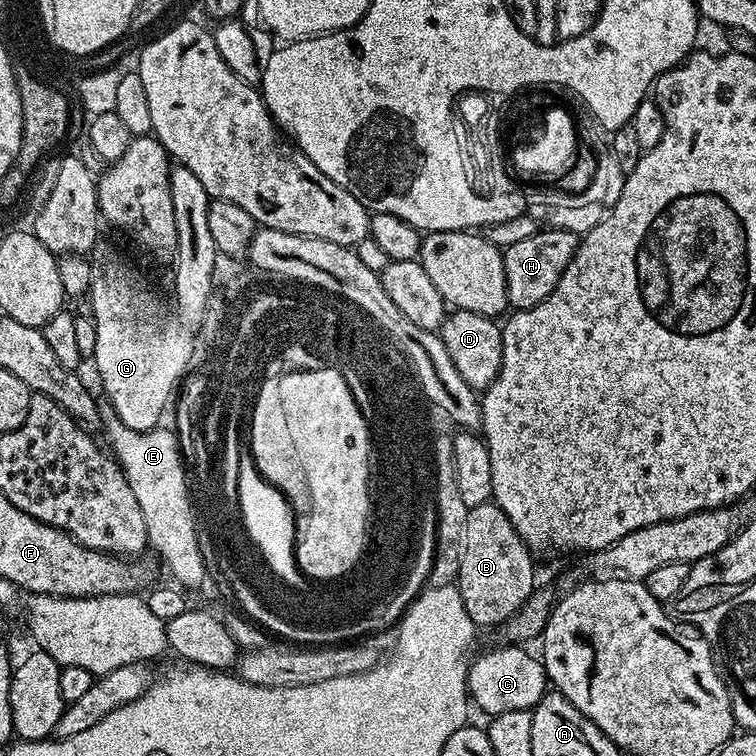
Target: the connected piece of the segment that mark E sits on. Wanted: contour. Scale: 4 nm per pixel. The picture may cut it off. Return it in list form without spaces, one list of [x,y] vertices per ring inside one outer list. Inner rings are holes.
[[[111,406],[101,407],[100,419],[103,431],[108,431],[108,440],[112,443],[111,455],[120,465],[120,469],[124,471],[124,477],[130,490],[134,490],[134,498],[138,498],[138,510],[142,510],[142,518],[146,518],[146,534],[151,549],[155,549],[160,555],[161,560],[168,567],[169,574],[173,576],[171,579],[177,585],[183,586],[185,589],[198,587],[203,580],[206,580],[206,573],[202,550],[199,549],[199,539],[195,537],[198,521],[196,521],[195,514],[192,513],[192,500],[188,497],[187,486],[188,482],[190,486],[190,476],[179,466],[179,460],[176,460],[176,451],[180,449],[177,433],[171,427],[164,428],[165,426],[157,426],[150,429],[149,432],[130,430],[116,416],[116,412]]]

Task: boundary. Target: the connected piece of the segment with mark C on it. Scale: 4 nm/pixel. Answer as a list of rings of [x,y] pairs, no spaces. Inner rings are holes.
[[[500,646],[468,665],[468,694],[473,705],[488,712],[489,717],[506,714],[510,710],[529,711],[549,691],[550,681],[544,672],[544,662],[539,655],[531,656],[524,646]]]

